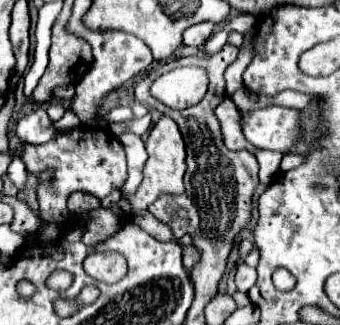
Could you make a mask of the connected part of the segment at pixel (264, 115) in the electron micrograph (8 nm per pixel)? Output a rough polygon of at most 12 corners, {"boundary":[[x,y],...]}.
{"boundary":[[300,109],[242,115],[246,139],[288,153],[300,139]]}

